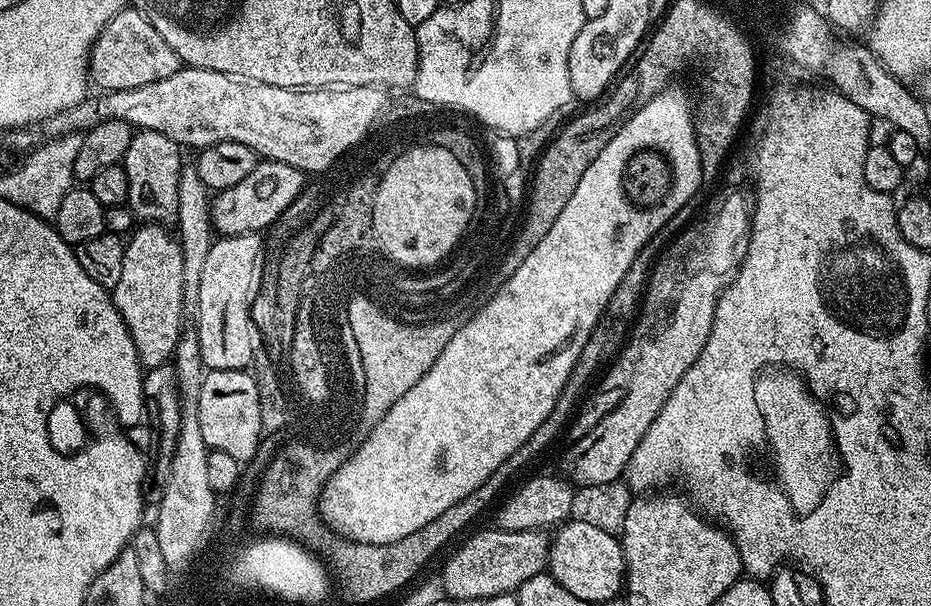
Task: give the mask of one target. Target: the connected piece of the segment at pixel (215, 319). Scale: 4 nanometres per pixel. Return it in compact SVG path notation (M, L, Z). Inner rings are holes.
M259 235L220 236L206 254L202 280L198 282L198 302L194 305L194 331L208 370L247 369L261 351L260 331L254 326L252 307L264 277L266 244Z

